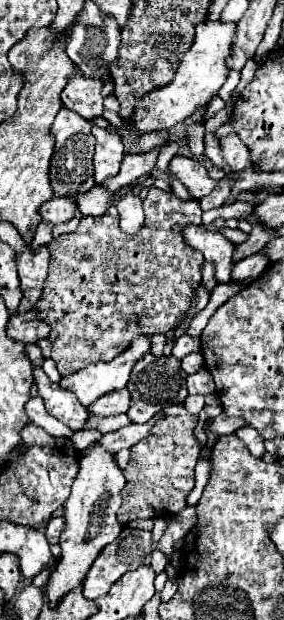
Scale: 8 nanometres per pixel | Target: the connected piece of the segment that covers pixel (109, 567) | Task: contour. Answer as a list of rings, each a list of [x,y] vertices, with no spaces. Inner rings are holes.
[[[125,527],[117,541],[105,545],[93,561],[83,583],[85,597],[105,595],[123,573],[137,569],[147,555],[151,555],[151,531]]]

